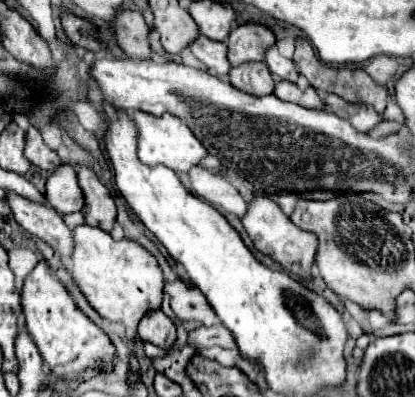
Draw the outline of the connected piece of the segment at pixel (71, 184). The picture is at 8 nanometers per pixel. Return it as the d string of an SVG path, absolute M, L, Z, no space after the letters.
M60 165L46 181L46 199L58 213L76 213L84 207L84 193L72 165Z

